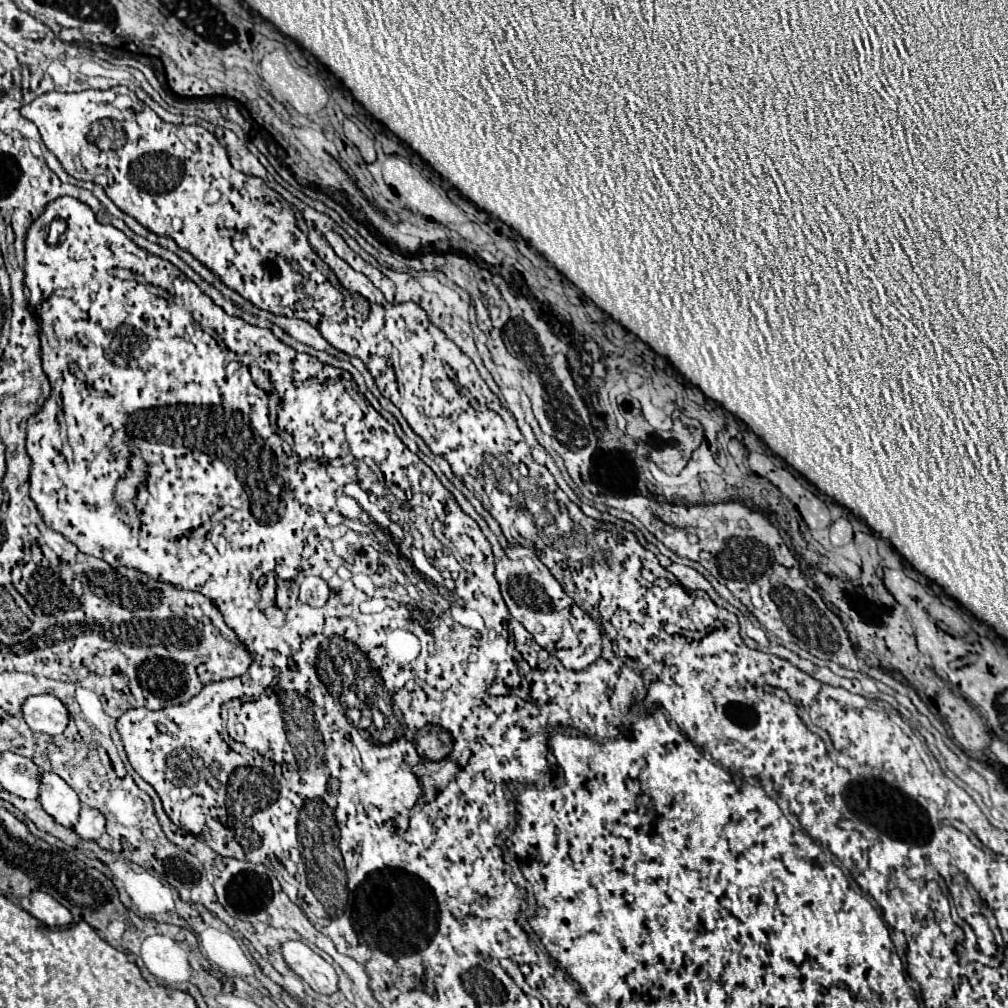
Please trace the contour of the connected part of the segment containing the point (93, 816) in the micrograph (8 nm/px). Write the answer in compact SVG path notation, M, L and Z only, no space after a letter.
M82 806L74 832L80 840L98 840L104 832L104 816L90 806Z

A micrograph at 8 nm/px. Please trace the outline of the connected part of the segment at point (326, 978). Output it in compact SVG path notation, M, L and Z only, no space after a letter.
M286 940L280 946L282 958L288 964L292 972L296 972L314 992L318 994L332 994L338 990L338 976L334 968L318 956L314 950L310 950L300 940Z

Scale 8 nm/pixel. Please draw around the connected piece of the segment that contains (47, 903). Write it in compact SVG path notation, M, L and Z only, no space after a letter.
M34 892L30 896L30 914L44 922L46 926L68 926L72 924L72 914L66 910L58 900L54 900L50 894L44 892Z

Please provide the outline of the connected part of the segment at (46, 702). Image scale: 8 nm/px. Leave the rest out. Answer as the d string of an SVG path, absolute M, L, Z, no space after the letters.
M50 694L28 696L22 704L22 714L26 724L34 732L44 732L50 736L58 736L66 730L68 710L66 706Z

